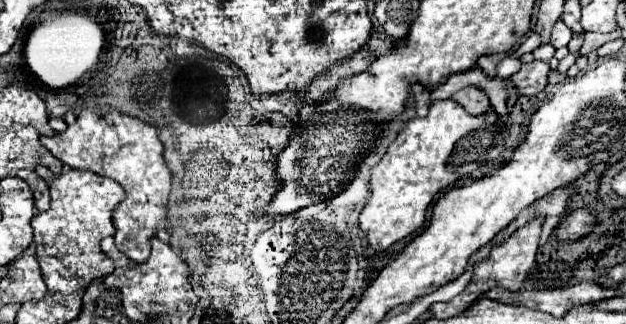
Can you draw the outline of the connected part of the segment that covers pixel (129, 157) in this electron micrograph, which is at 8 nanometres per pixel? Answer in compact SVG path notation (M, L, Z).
M97 106L85 108L79 114L79 120L63 134L55 134L51 138L41 136L41 144L73 170L89 170L99 176L107 176L125 188L127 198L113 214L113 224L117 228L115 244L133 262L145 262L151 254L151 238L161 230L171 232L171 224L167 220L171 172L163 160L163 144L157 138L155 128L137 118L125 116L111 106Z

